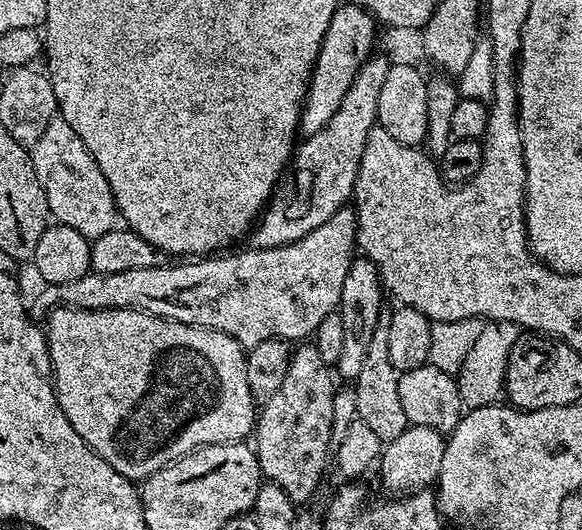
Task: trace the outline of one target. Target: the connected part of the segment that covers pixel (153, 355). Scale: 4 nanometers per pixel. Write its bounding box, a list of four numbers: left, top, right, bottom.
[44,306,256,482]

